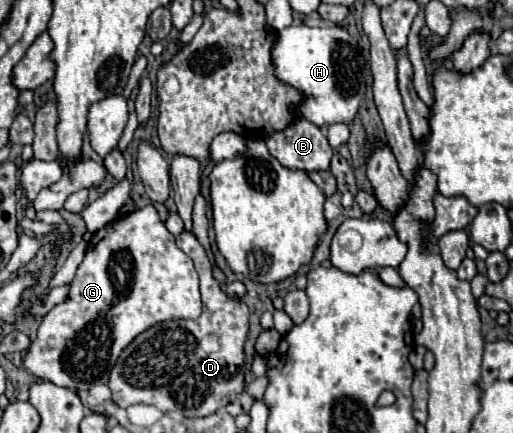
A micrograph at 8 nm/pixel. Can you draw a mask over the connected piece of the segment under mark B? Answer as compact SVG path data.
M298 120L288 130L270 134L266 144L270 154L286 168L306 172L330 168L332 146L324 132L308 120Z

